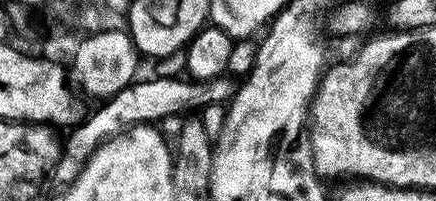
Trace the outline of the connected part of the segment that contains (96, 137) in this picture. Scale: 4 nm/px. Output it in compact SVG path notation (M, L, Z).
M224 74L205 81L187 81L183 78L184 80L146 79L143 83L127 82L103 102L106 103L103 107L96 108L91 115L89 112L69 132L71 135L61 144L58 162L55 163L52 172L52 179L62 183L61 185L73 183L74 178L81 173L82 166L90 159L91 153L97 149L98 144L105 143L111 136L119 134L131 125L150 125L158 121L154 119L162 119L165 115L180 114L185 107L210 107L213 103L222 102L225 104L233 99L236 90L235 84L230 84L230 78L229 74Z

